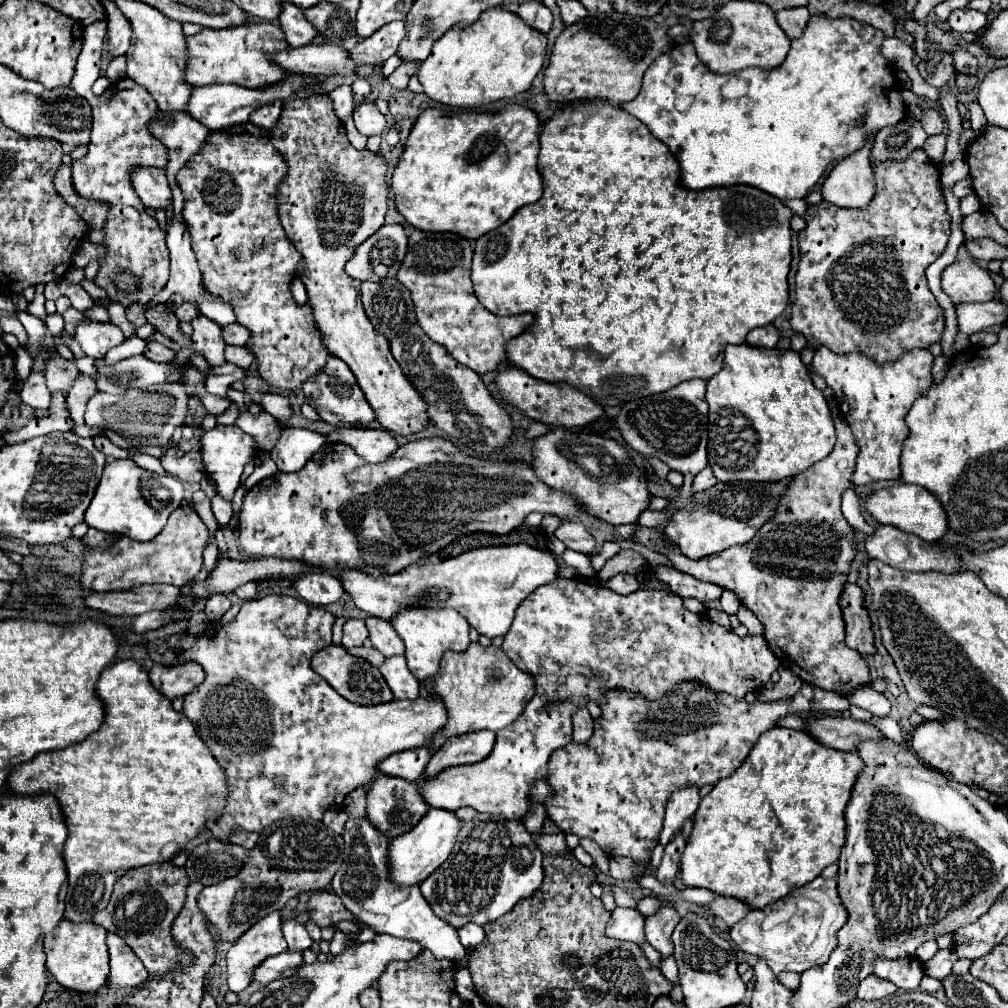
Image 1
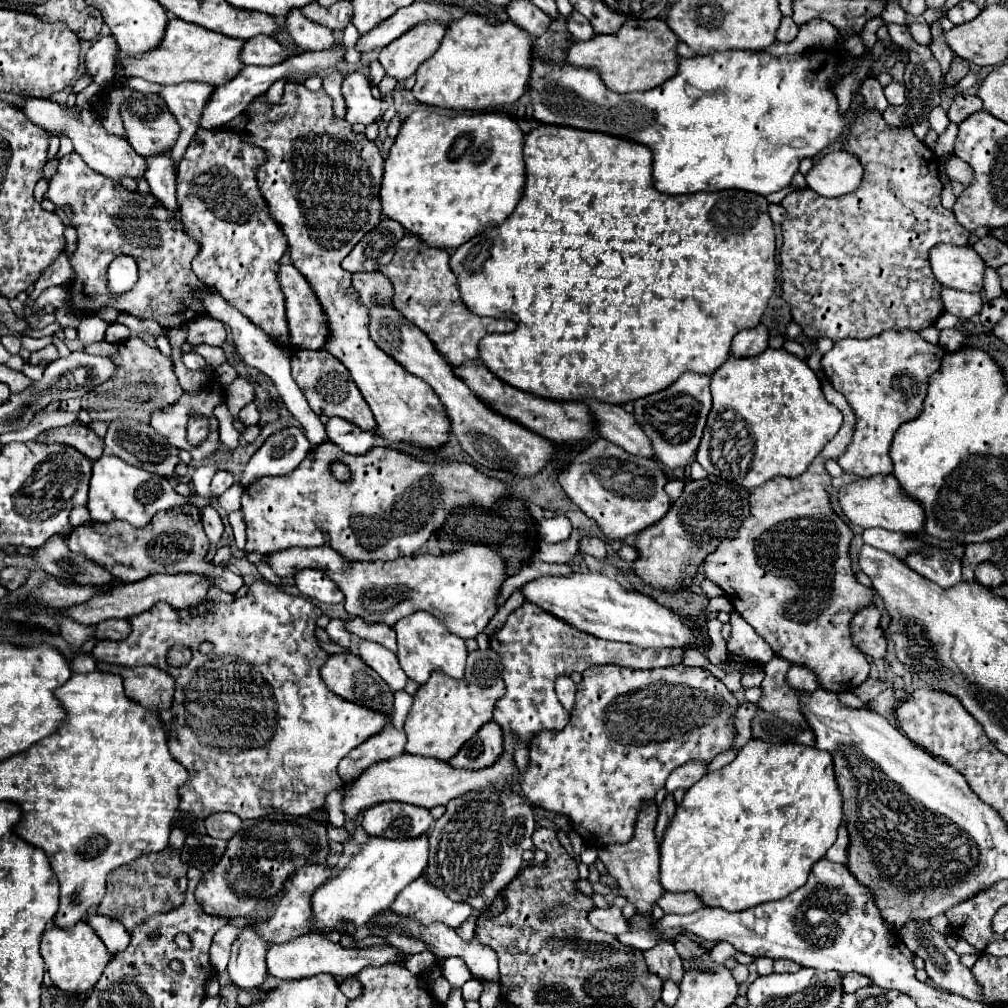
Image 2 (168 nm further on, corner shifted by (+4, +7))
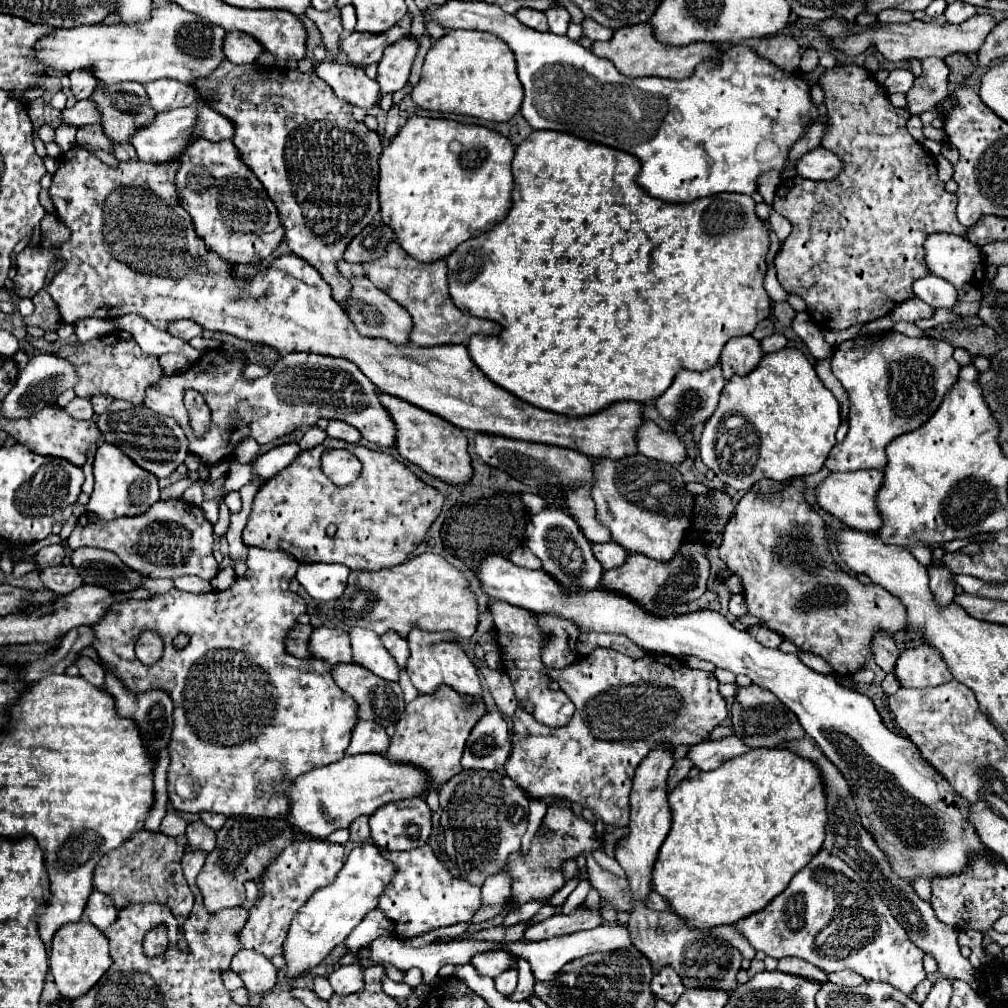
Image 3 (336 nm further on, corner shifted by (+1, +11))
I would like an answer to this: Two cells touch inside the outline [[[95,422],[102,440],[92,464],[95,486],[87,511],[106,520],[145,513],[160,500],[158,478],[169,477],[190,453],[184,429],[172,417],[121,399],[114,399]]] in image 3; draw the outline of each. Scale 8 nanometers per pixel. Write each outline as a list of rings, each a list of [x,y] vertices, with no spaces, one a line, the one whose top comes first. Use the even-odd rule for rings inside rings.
[[[114,399],[109,408],[95,417],[102,433],[102,441],[110,443],[149,474],[157,478],[169,477],[190,453],[184,429],[172,417],[166,417],[142,405]]]
[[[101,440],[96,452],[92,464],[95,486],[86,505],[87,511],[106,520],[134,517],[145,513],[160,500],[158,478],[134,464],[119,448]]]

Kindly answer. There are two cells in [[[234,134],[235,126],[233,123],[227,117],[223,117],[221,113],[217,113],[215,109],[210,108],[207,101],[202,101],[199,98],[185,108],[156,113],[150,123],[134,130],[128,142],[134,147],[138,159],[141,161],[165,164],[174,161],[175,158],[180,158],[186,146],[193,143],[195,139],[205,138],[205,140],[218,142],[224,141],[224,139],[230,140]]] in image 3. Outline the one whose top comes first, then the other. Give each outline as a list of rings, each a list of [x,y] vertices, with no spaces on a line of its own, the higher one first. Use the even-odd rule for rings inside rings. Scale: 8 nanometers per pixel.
[[[199,98],[199,100],[192,103],[192,105],[185,106],[185,108],[170,109],[169,111],[156,113],[150,123],[134,130],[128,142],[137,152],[138,159],[152,164],[165,164],[166,162],[174,161],[175,158],[180,158],[182,152],[188,146],[187,140],[193,134],[198,110],[205,107],[210,107],[209,103]]]
[[[205,107],[198,110],[193,134],[189,137],[187,143],[193,143],[195,139],[199,138],[213,142],[224,141],[224,139],[230,140],[234,134],[235,126],[227,117],[223,117],[213,108]]]

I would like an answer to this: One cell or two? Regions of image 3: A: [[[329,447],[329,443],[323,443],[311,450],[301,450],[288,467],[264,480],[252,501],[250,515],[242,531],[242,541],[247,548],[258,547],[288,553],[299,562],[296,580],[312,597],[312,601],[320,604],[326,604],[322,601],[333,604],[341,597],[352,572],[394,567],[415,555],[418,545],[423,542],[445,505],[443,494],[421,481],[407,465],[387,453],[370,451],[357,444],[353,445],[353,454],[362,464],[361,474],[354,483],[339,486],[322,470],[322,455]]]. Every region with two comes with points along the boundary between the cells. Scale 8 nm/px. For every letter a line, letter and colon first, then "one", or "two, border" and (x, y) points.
A: two, border (300, 564), (339, 563), (344, 564), (351, 572)

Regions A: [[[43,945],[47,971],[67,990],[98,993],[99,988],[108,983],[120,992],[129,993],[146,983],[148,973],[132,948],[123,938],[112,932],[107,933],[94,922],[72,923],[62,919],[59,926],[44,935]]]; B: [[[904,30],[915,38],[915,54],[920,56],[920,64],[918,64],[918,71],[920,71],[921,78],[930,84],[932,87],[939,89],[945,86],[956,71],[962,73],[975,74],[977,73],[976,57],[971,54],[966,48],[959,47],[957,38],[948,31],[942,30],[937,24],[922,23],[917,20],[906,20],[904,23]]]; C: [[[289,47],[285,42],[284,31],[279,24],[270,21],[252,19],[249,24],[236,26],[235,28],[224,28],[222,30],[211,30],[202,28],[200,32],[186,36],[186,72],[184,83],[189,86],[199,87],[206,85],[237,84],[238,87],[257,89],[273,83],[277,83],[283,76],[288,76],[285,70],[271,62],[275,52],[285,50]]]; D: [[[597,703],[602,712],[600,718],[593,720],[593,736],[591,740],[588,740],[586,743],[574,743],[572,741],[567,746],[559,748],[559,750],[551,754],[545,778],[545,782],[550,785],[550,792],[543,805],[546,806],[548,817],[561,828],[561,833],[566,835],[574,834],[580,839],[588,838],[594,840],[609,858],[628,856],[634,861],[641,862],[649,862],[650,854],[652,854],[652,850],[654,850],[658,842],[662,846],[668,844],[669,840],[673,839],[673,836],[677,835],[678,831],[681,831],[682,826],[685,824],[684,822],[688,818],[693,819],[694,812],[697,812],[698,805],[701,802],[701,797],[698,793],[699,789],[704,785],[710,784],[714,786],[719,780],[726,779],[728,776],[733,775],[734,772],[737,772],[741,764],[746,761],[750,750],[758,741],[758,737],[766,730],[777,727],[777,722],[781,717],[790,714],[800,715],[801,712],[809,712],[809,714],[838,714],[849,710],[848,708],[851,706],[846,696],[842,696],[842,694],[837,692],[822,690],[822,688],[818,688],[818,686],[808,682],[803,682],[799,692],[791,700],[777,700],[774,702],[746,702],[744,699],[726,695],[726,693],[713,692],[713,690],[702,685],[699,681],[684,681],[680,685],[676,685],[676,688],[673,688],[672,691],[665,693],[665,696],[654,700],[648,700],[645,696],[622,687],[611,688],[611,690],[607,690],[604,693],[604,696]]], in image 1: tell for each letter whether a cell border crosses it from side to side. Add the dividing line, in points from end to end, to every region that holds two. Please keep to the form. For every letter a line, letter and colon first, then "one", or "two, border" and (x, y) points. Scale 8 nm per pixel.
A: two, border (107, 933), (106, 944), (109, 966), (107, 982)
B: two, border (959, 47), (954, 48), (950, 52), (953, 67), (956, 70)
C: one
D: two, border (698, 789), (695, 786), (684, 786), (668, 798), (664, 807), (659, 841)

